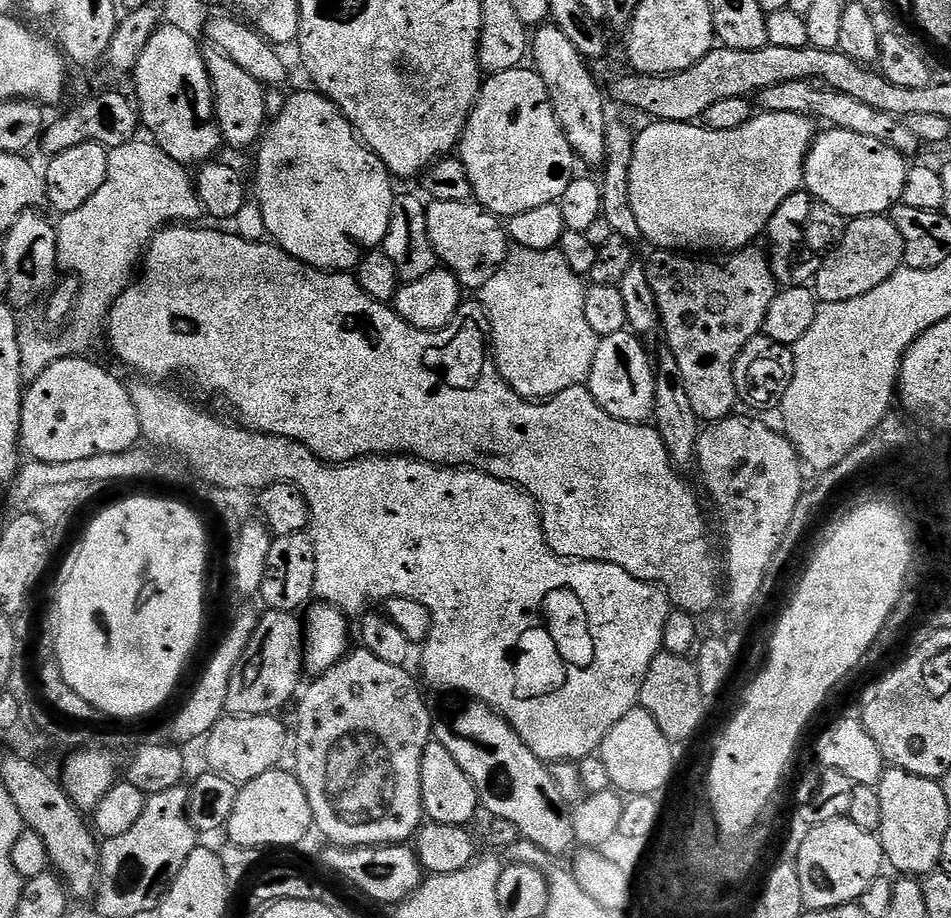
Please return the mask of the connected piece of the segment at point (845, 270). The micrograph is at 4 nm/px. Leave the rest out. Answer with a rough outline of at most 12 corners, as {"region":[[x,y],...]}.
{"region":[[887,215],[849,219],[815,269],[817,301],[870,294],[904,264]]}

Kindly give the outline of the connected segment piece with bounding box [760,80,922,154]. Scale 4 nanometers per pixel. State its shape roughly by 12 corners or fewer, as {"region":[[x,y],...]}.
{"region":[[804,80],[760,94],[767,112],[802,113],[911,154],[901,117]]}

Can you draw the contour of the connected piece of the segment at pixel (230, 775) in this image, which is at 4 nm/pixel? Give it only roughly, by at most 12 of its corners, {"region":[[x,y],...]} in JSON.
{"region":[[225,715],[206,734],[211,771],[238,786],[277,767],[281,717]]}

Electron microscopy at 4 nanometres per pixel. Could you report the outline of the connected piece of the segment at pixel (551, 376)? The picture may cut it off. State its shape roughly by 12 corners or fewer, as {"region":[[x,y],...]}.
{"region":[[513,247],[478,290],[500,377],[547,402],[601,337],[556,248]]}

